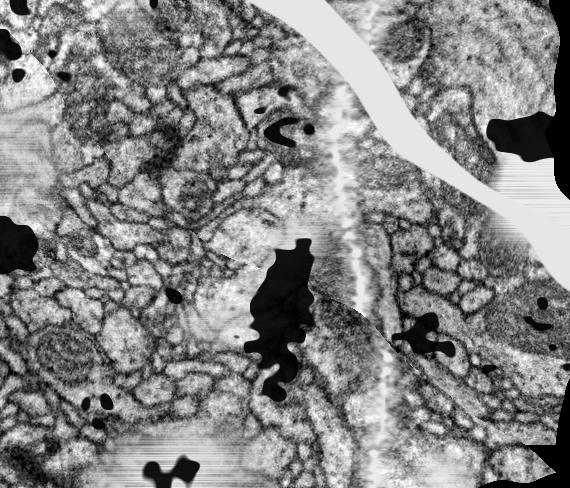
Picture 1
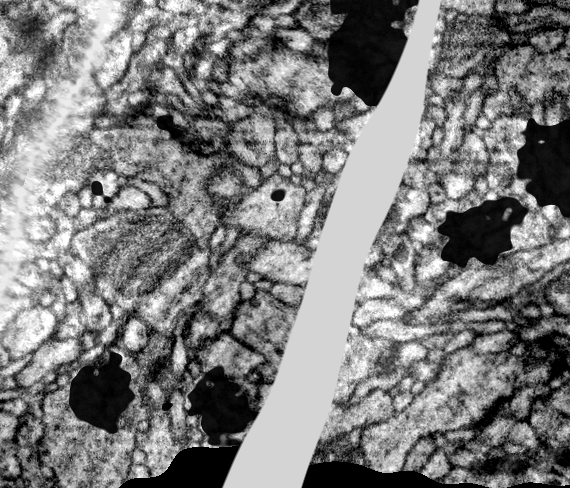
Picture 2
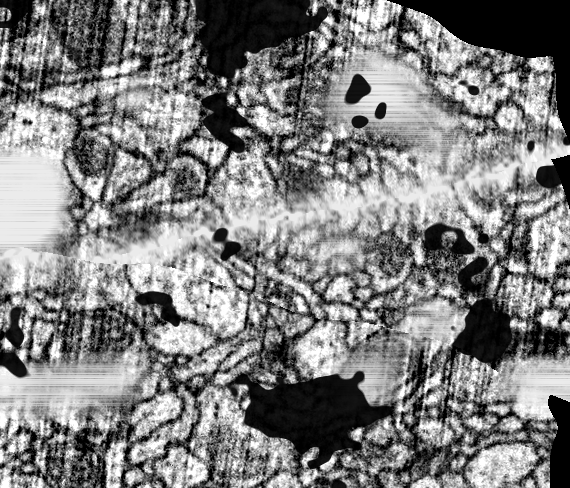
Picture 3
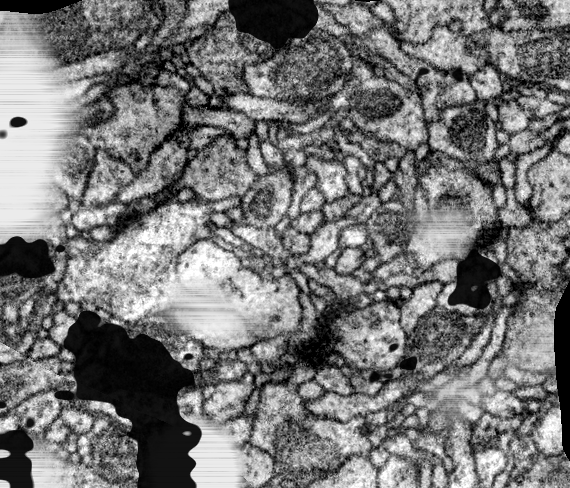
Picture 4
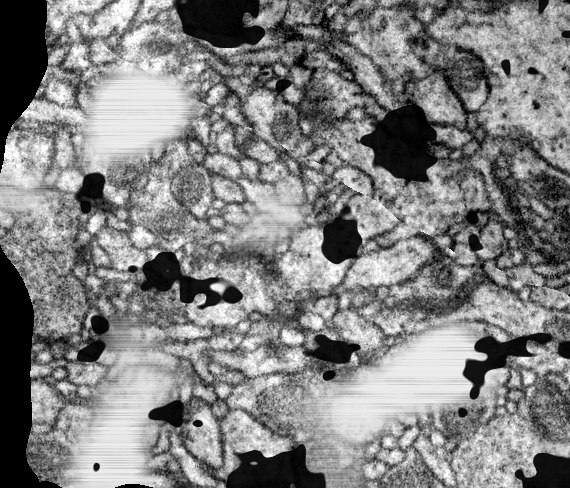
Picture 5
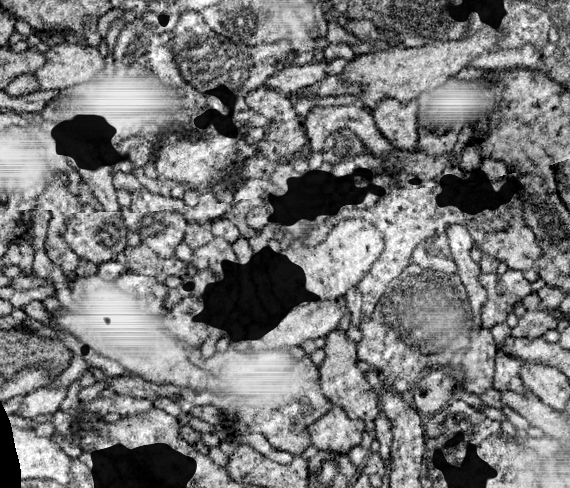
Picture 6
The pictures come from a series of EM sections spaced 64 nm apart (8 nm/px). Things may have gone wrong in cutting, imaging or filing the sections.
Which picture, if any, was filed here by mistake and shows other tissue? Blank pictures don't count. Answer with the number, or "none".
none

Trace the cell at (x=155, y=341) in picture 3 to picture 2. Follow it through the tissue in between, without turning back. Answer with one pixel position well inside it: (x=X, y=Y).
(x=289, y=262)

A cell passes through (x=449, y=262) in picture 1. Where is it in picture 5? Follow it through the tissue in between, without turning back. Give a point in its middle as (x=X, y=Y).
(x=513, y=257)

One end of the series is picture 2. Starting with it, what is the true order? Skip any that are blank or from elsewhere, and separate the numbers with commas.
2, 6, 1, 3, 4, 5

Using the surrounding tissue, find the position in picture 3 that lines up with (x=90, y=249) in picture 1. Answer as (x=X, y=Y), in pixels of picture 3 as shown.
(x=391, y=263)

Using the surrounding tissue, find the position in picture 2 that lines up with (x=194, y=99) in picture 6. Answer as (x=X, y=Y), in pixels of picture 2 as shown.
(x=307, y=22)

